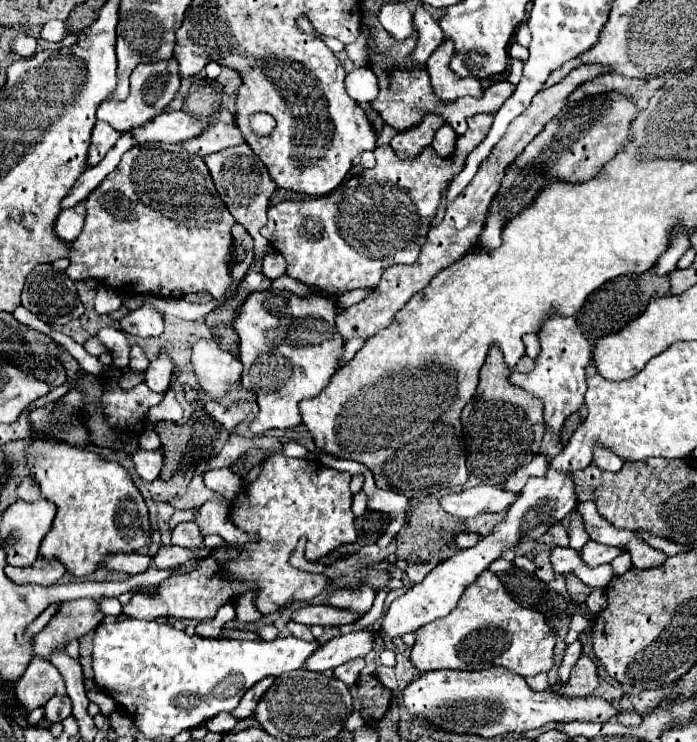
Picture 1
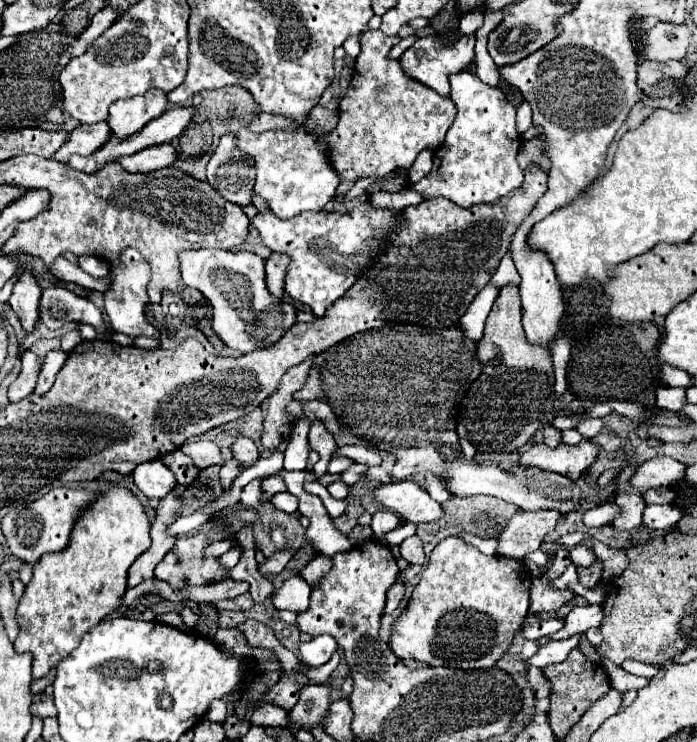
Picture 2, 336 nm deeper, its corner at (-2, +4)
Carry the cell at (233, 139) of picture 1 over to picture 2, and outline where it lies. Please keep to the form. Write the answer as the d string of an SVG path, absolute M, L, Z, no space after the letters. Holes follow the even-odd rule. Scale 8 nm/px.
M163 143L163 145L153 145L147 147L131 157L121 159L119 163L123 165L123 169L131 171L131 173L149 173L161 167L169 167L177 161L179 157L175 157L175 147L171 143Z

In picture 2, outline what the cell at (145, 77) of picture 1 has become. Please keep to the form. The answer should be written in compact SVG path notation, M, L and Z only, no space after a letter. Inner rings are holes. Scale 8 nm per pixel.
M149 89L143 95L117 100L109 107L109 125L115 137L129 137L143 129L151 119L167 111L169 99L161 89Z

